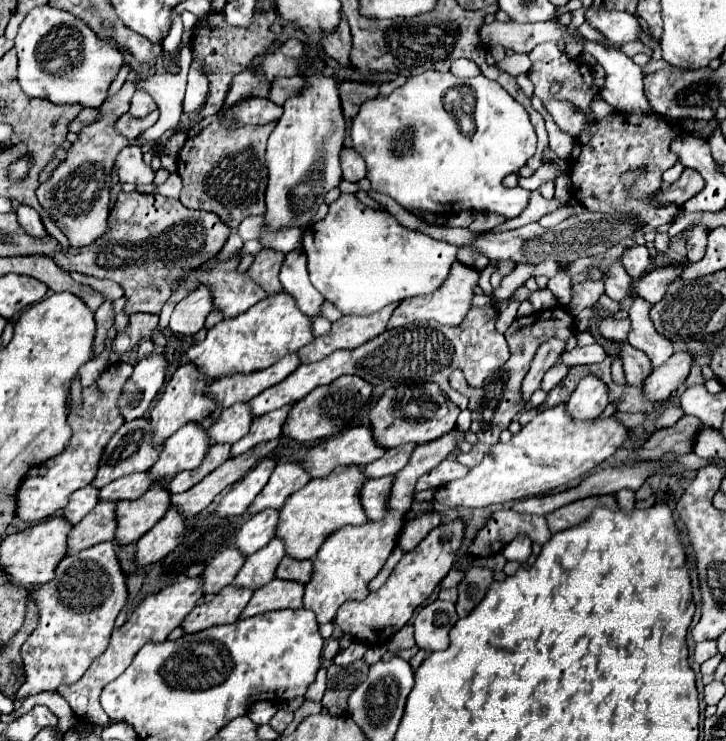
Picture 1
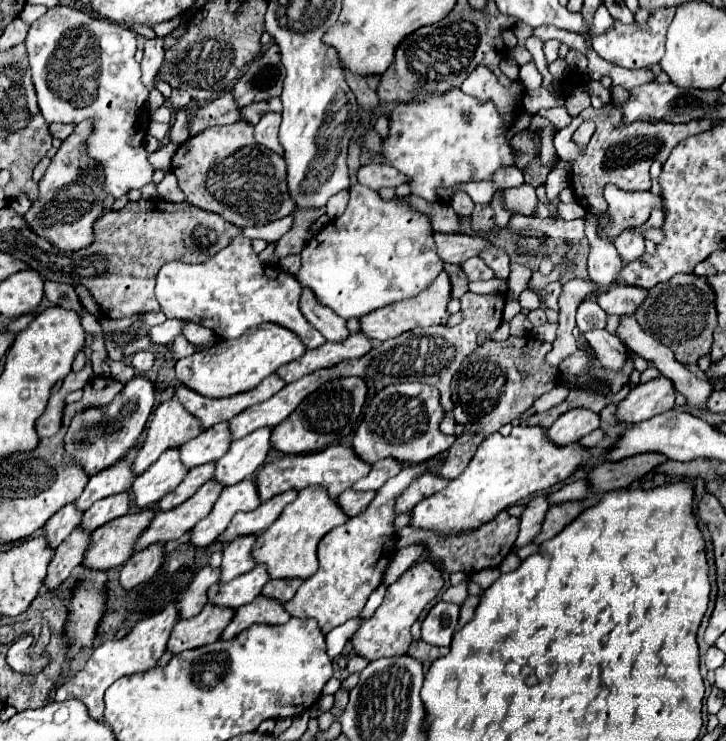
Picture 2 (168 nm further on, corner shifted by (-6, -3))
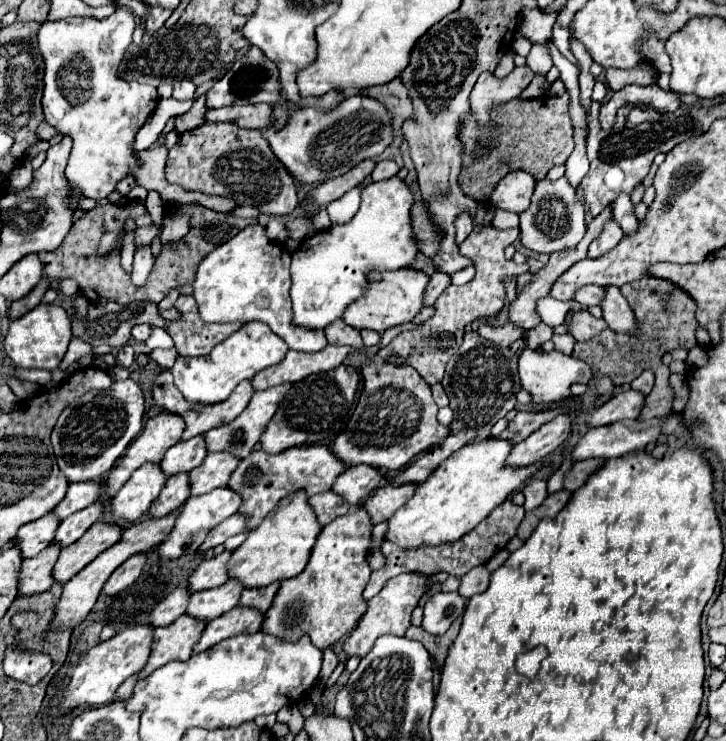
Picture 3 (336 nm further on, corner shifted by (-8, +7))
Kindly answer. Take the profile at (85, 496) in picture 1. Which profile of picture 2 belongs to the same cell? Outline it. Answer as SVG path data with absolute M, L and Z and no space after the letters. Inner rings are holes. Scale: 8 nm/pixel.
M74 504L58 510L58 514L54 514L50 522L46 522L46 526L42 528L42 536L46 538L48 546L54 550L80 524L80 518L82 518L82 512L76 510Z

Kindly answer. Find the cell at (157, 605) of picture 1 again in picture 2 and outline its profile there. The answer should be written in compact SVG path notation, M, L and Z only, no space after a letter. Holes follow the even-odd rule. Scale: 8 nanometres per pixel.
M170 604L166 610L158 612L158 614L152 614L144 620L140 620L130 634L126 634L124 638L120 640L106 640L102 646L98 646L90 660L86 662L86 666L72 678L68 680L68 684L64 684L60 688L62 694L70 696L70 698L78 698L82 700L92 718L98 718L102 720L104 718L104 692L106 688L116 682L118 678L122 676L132 676L132 674L140 674L140 672L146 672L150 668L156 666L156 662L160 660L160 656L166 652L166 642L168 642L168 636L170 636L170 630L172 626L178 622L178 614L176 614L176 604Z

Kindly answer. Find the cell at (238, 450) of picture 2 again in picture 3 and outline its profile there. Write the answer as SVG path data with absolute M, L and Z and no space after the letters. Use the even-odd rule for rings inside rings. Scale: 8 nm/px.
M210 452L198 468L190 472L192 482L192 496L206 494L214 488L222 488L228 484L228 476L236 470L236 456L228 456L228 452Z

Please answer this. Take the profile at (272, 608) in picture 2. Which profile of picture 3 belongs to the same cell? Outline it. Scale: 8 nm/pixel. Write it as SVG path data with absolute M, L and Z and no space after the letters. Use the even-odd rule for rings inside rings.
M232 608L224 616L218 616L216 620L208 622L208 628L204 630L202 638L194 646L194 654L212 648L214 644L236 636L240 632L256 632L262 628L264 622L264 612L256 612L254 608Z

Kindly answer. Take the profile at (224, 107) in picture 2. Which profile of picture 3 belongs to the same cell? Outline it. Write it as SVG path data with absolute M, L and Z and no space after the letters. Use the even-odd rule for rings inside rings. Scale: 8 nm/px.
M204 96L196 98L192 108L186 114L176 118L176 130L186 132L186 130L192 130L192 128L200 126L202 122L206 122L206 110L208 110L208 106L204 106Z

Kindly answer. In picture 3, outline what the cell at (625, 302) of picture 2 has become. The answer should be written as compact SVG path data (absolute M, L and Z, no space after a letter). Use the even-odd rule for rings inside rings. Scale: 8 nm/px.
M596 284L584 286L584 288L580 288L580 290L576 292L576 302L584 304L584 306L596 306L596 304L602 304L604 292L606 292L604 286L596 286Z

